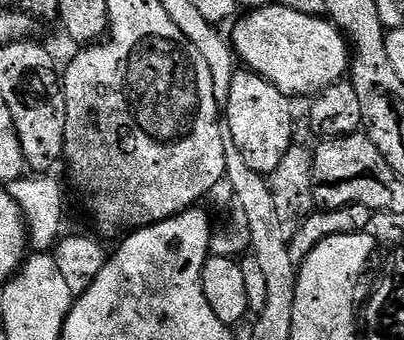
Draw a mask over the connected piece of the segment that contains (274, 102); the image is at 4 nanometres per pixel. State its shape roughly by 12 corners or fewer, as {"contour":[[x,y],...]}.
{"contour":[[237,70],[223,105],[236,149],[268,174],[294,147],[293,108]]}

